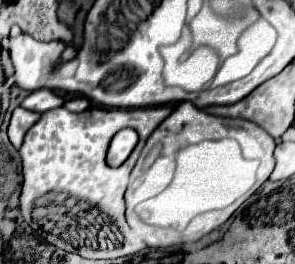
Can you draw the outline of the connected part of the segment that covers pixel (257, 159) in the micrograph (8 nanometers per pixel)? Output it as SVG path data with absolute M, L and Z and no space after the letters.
M188 101L180 103L148 137L138 163L132 169L130 185L126 189L127 223L133 232L141 234L150 248L167 248L202 238L224 224L270 177L276 163L274 147L275 140L248 119L216 117L196 109Z

